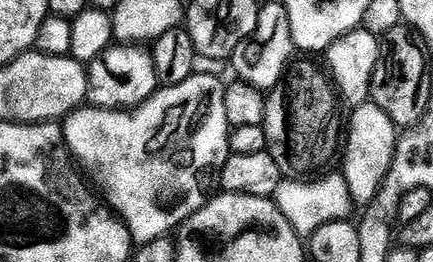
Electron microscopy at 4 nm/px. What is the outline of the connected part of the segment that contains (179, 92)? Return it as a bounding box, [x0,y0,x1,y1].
[64,74,232,246]

